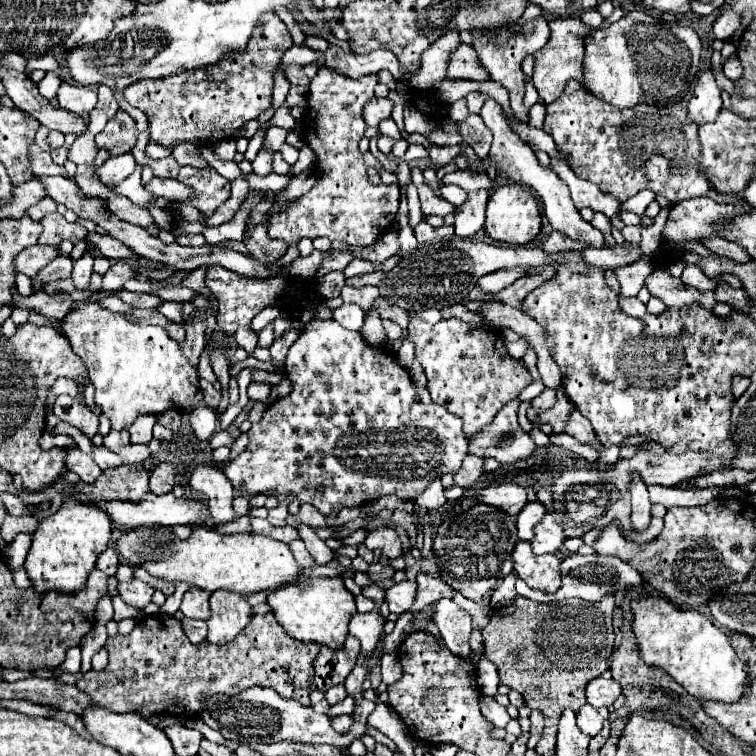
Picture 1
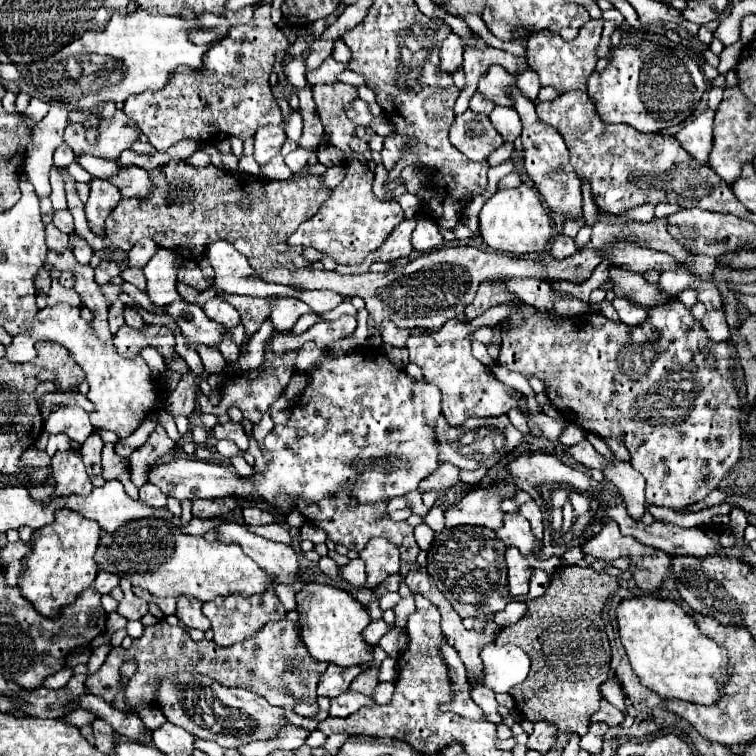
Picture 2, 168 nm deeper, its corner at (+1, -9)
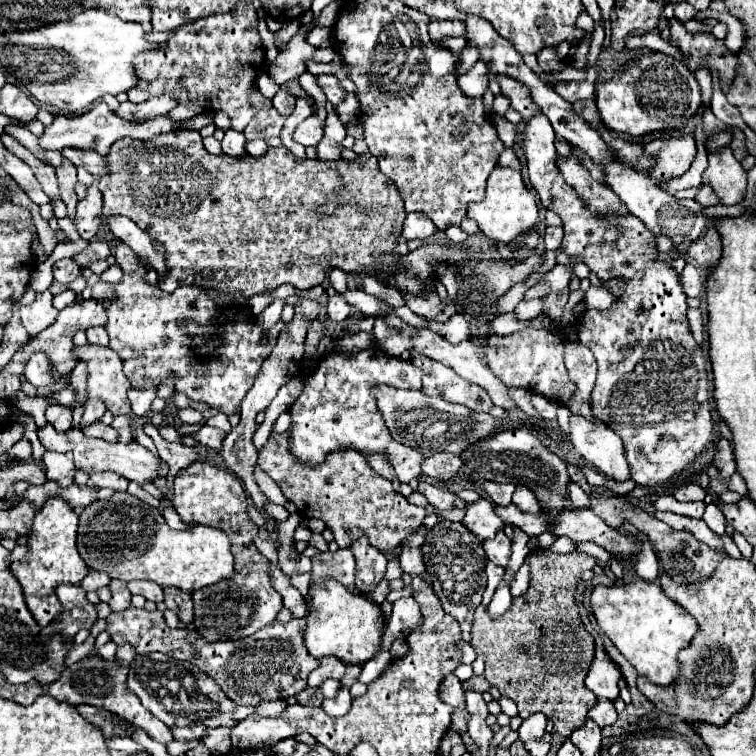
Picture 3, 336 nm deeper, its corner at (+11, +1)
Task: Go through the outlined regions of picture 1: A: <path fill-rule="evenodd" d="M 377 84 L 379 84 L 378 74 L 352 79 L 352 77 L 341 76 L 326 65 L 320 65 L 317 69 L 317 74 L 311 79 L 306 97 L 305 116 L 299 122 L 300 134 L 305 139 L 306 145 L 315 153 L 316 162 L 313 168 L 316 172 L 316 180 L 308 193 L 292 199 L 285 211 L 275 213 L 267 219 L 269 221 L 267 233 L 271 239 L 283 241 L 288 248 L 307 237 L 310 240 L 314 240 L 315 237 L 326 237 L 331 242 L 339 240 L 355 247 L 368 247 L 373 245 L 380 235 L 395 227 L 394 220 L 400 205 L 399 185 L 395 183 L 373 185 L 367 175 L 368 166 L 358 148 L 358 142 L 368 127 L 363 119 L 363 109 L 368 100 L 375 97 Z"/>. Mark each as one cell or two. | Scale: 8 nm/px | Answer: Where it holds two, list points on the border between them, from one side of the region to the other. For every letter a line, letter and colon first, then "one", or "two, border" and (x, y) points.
A: one

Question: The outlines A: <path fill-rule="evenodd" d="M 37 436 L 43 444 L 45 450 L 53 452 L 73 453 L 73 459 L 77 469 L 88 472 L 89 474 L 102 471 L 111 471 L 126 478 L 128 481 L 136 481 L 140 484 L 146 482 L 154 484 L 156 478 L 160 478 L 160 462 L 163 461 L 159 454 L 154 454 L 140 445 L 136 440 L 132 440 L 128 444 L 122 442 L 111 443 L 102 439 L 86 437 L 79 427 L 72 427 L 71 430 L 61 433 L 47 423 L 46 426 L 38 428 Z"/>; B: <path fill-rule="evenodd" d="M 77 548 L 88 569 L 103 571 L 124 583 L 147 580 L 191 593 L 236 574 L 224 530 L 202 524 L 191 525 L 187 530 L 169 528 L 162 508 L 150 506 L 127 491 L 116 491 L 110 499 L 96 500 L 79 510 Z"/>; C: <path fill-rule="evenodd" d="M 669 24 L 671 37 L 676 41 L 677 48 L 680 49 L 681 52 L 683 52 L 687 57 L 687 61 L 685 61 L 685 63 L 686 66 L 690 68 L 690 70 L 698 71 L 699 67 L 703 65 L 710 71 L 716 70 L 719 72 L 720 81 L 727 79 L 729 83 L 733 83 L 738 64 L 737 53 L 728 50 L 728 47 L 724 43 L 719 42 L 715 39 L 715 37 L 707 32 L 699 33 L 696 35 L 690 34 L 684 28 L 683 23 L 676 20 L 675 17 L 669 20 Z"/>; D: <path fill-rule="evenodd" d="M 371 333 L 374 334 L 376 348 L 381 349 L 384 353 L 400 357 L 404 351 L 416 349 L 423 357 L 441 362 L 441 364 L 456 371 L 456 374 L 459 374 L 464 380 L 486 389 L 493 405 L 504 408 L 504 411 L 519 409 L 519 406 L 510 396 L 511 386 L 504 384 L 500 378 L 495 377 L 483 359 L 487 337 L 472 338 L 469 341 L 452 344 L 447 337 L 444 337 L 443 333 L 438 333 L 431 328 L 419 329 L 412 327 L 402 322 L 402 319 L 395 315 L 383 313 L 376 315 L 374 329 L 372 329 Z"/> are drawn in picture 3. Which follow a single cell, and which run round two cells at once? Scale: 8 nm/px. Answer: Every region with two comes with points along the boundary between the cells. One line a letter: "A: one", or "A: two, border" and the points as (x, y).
A: one
B: one
C: one
D: one

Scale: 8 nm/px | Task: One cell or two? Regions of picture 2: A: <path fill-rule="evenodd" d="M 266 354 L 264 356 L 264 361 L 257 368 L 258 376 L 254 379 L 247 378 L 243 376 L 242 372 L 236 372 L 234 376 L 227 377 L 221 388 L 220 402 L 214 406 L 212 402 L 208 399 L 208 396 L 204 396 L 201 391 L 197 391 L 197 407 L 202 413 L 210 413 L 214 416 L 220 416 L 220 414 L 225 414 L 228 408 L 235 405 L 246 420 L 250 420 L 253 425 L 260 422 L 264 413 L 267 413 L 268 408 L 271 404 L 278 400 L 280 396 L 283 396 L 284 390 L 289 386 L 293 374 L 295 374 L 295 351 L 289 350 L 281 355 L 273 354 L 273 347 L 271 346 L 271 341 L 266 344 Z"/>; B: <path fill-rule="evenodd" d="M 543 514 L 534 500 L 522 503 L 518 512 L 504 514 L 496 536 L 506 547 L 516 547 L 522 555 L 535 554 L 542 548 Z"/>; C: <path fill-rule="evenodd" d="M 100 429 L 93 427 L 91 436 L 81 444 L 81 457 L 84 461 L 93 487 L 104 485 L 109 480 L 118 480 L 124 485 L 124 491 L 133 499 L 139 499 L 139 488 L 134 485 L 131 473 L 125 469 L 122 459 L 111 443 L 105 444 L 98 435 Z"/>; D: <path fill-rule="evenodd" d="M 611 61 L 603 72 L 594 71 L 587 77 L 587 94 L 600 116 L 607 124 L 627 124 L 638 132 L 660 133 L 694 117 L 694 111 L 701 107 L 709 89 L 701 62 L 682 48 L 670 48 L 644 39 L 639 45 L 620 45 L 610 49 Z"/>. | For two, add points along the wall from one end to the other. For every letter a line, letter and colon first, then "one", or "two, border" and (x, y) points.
A: one
B: two, border (519, 510), (519, 513), (529, 524), (531, 533), (540, 542)
C: two, border (105, 444), (100, 453), (100, 464), (102, 476), (107, 480)
D: one

